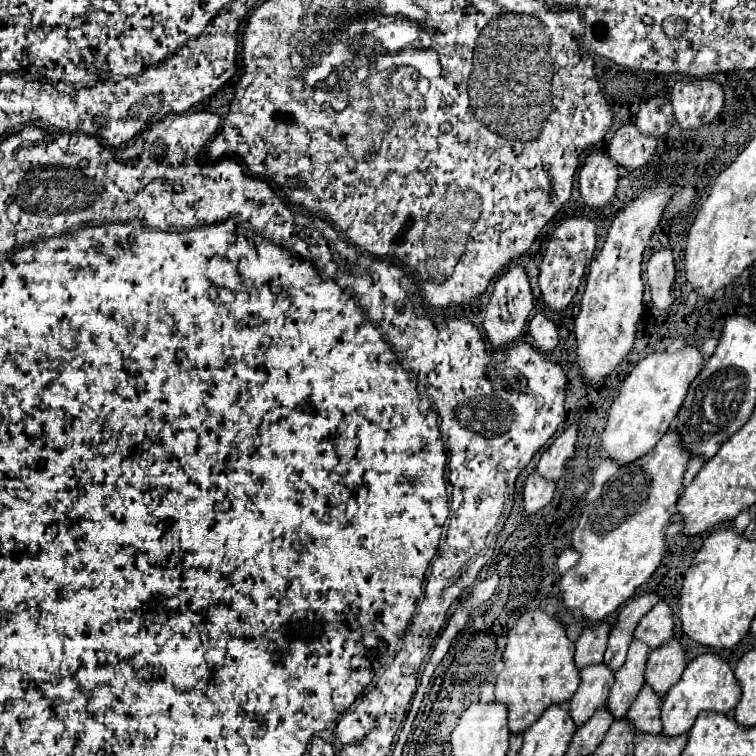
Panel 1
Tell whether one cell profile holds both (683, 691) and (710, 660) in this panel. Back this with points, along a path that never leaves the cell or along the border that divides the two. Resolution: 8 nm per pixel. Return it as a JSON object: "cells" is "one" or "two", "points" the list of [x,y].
{"cells":"one","points":[[693,687]]}

